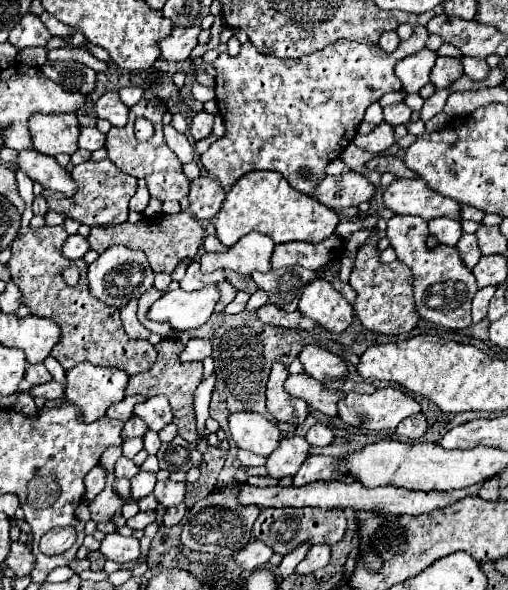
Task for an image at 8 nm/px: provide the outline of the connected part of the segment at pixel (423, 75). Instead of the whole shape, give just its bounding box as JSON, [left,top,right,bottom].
[395,48,436,93]

